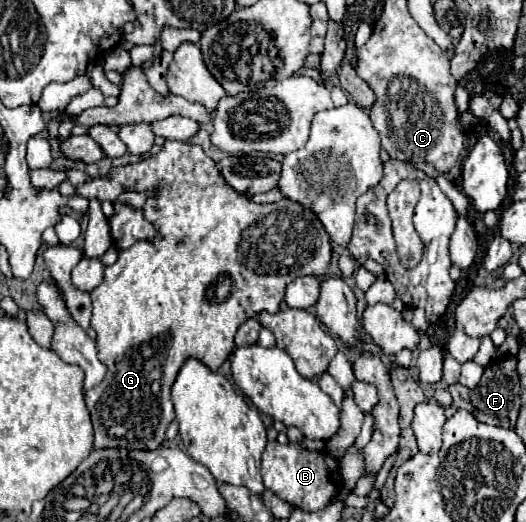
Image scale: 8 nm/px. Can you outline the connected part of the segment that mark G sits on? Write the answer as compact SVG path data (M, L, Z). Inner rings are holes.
M166 141L158 155L152 155L152 157L148 157L148 159L144 159L140 163L134 163L134 165L124 165L124 167L112 169L106 177L76 185L76 195L86 197L86 199L96 197L96 199L104 201L104 199L112 199L112 193L122 193L124 187L136 189L136 191L150 191L154 185L162 185L162 193L160 193L158 199L148 199L142 209L144 209L146 219L160 231L162 241L158 241L158 243L134 243L130 249L120 251L118 261L114 265L106 267L104 281L90 293L92 295L92 305L94 305L90 325L96 331L98 359L108 367L108 373L106 373L104 381L100 385L96 385L94 389L84 393L84 401L86 401L86 407L90 411L92 425L94 425L94 449L120 447L120 449L128 449L128 451L132 451L132 449L154 451L154 449L162 447L164 441L166 441L166 427L174 419L174 407L172 407L172 399L170 399L170 389L172 389L172 383L176 381L176 375L178 375L180 367L184 365L184 361L194 357L194 359L200 359L208 369L216 371L228 359L230 351L234 349L234 333L246 319L258 315L260 311L276 313L280 309L280 305L282 305L284 289L286 289L286 285L292 279L296 279L300 275L316 275L316 277L326 275L328 273L328 265L330 265L330 255L332 255L330 237L326 235L322 223L316 219L316 215L310 209L306 209L306 207L302 207L302 205L298 205L294 201L288 201L288 199L282 199L282 201L276 201L276 203L270 203L270 205L256 205L256 203L248 201L246 197L236 193L224 181L224 177L216 169L216 163L200 147L186 145L182 141Z

